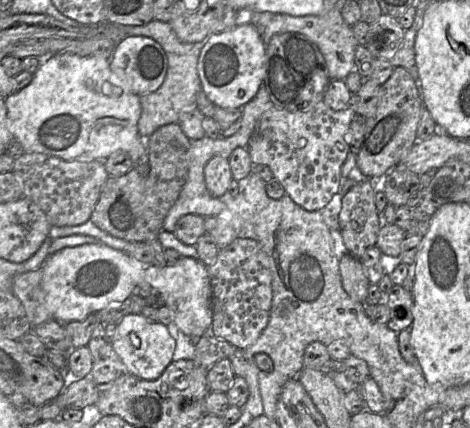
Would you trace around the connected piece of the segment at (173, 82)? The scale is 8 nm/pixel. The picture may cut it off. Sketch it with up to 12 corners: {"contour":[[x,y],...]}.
{"contour":[[169,22],[120,25],[157,41],[167,72],[140,95],[138,133],[178,123],[197,108],[204,42],[184,43]]}

